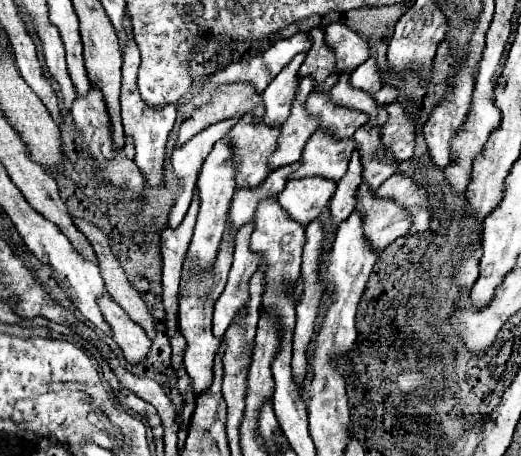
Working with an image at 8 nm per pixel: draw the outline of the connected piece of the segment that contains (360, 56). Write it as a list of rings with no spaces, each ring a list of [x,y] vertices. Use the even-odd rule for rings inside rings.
[[[343,21],[327,27],[325,41],[337,55],[337,73],[353,71],[355,67],[359,67],[359,63],[365,63],[371,55],[367,39],[361,37],[351,27],[347,27]]]

